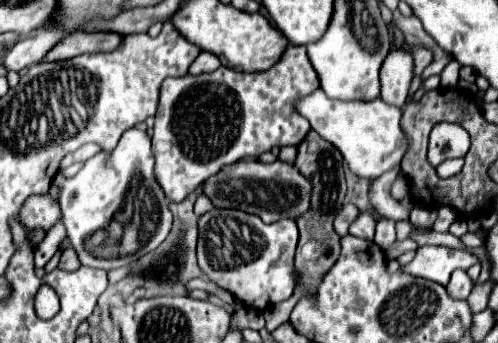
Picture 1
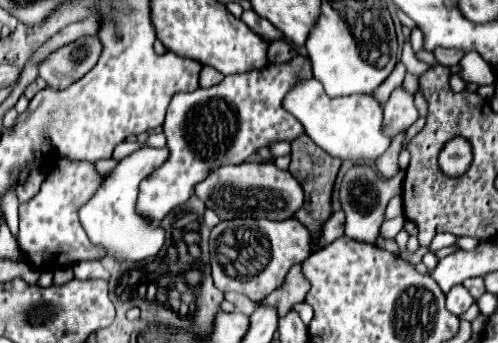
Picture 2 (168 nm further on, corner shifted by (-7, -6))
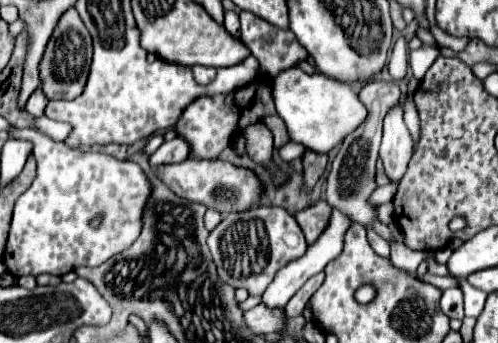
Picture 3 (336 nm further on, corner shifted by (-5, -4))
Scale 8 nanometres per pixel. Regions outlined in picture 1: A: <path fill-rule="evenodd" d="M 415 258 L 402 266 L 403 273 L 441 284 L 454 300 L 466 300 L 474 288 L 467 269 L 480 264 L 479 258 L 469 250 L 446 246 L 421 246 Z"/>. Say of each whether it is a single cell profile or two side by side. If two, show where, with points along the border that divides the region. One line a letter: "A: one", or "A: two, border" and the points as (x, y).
A: two, border (466, 270), (456, 269), (449, 276), (445, 286)

